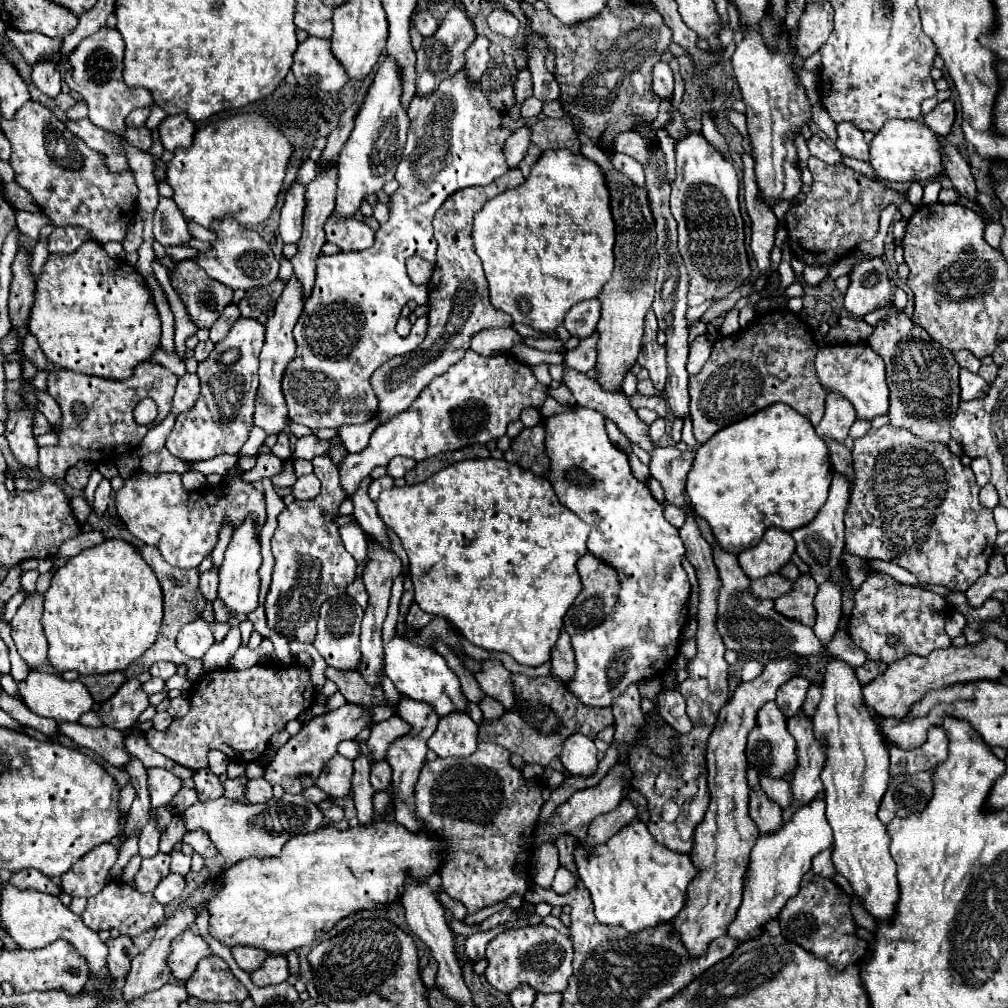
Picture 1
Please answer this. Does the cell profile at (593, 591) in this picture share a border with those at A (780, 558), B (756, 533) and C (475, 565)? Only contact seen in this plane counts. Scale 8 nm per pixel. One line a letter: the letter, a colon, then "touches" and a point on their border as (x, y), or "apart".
A: apart
B: apart
C: touches (580, 588)

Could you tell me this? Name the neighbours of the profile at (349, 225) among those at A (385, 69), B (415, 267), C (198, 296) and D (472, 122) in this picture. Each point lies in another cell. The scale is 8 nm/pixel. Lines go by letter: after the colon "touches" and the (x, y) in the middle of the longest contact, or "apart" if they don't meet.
A: touches (342, 220)
B: apart
C: apart
D: touches (362, 250)

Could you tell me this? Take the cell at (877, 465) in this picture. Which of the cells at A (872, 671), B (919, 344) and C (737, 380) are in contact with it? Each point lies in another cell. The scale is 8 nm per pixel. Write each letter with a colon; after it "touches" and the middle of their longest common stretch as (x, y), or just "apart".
A: apart
B: touches (916, 434)
C: apart

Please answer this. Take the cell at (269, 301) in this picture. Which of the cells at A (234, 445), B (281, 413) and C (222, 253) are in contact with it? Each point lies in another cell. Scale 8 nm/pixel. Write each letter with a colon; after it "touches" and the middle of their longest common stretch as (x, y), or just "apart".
A: touches (248, 316)
B: touches (279, 295)
C: touches (263, 285)

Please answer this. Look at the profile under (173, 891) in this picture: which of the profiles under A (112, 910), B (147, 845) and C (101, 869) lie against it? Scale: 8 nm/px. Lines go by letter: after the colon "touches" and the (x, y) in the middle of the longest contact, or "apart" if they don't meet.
A: touches (158, 900)
B: apart
C: apart

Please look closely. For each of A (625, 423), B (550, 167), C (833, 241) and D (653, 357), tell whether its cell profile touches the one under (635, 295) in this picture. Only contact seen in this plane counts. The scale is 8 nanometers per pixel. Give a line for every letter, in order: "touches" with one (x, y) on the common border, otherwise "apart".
A: touches (606, 389)
B: touches (614, 230)
C: apart
D: touches (642, 336)

